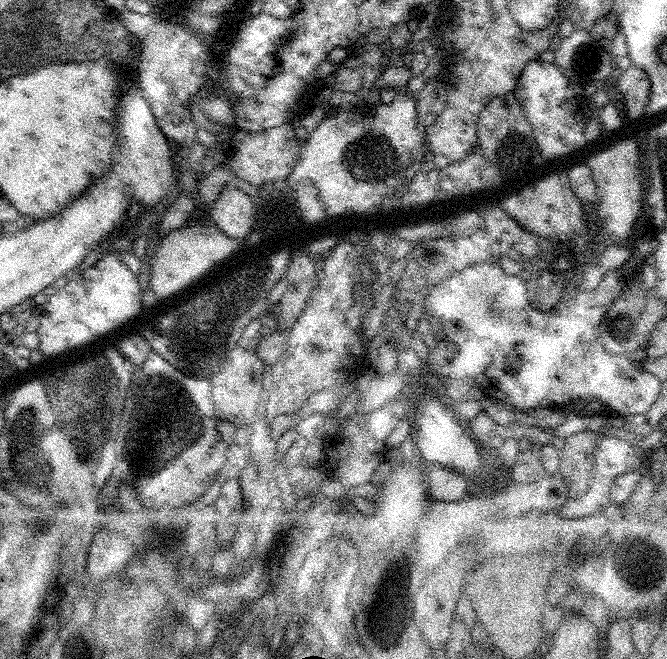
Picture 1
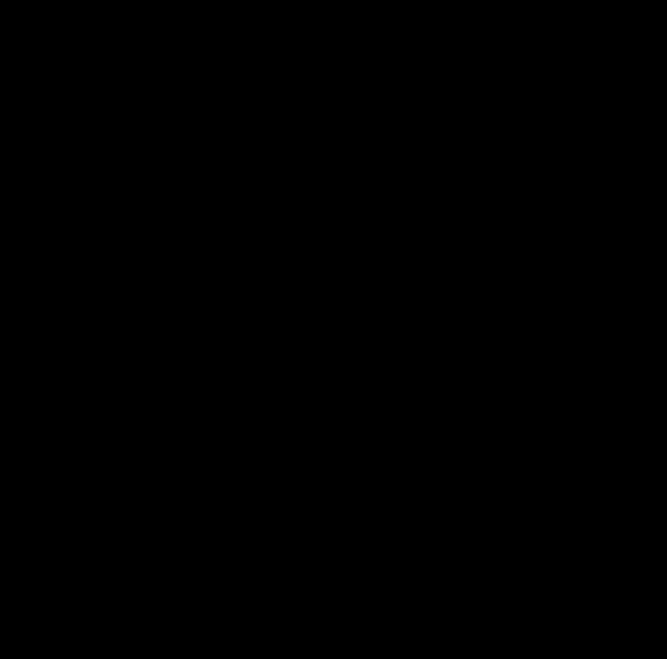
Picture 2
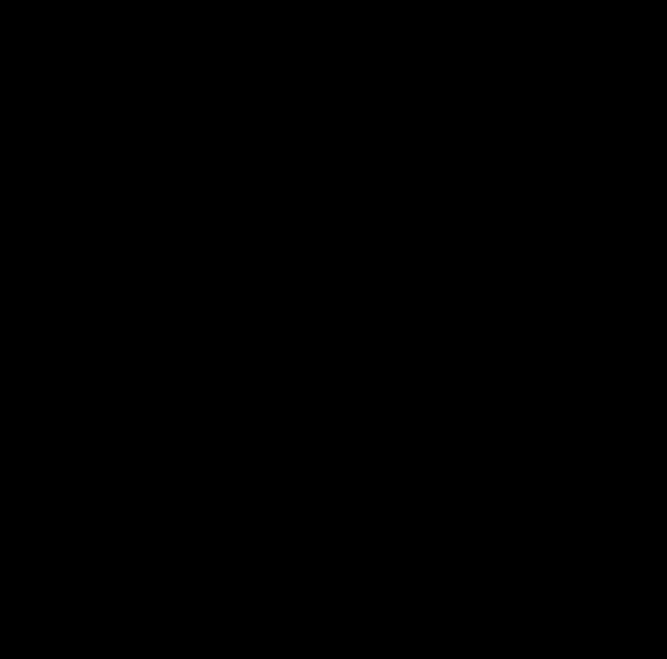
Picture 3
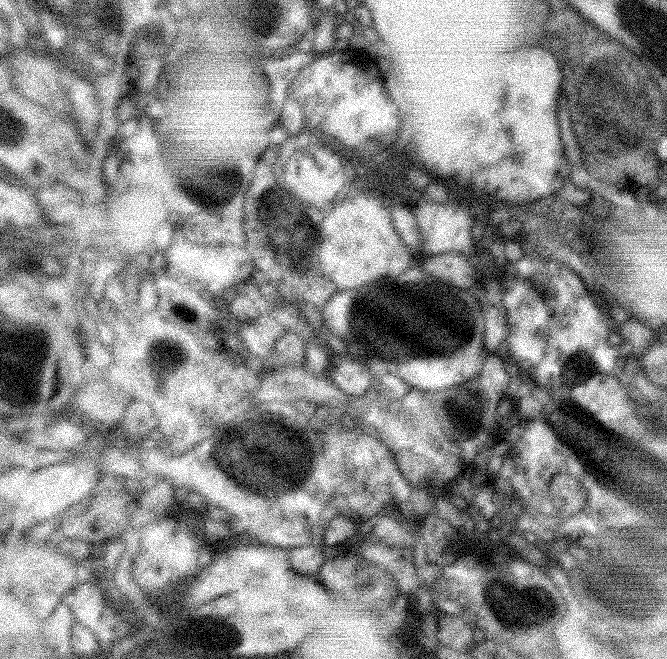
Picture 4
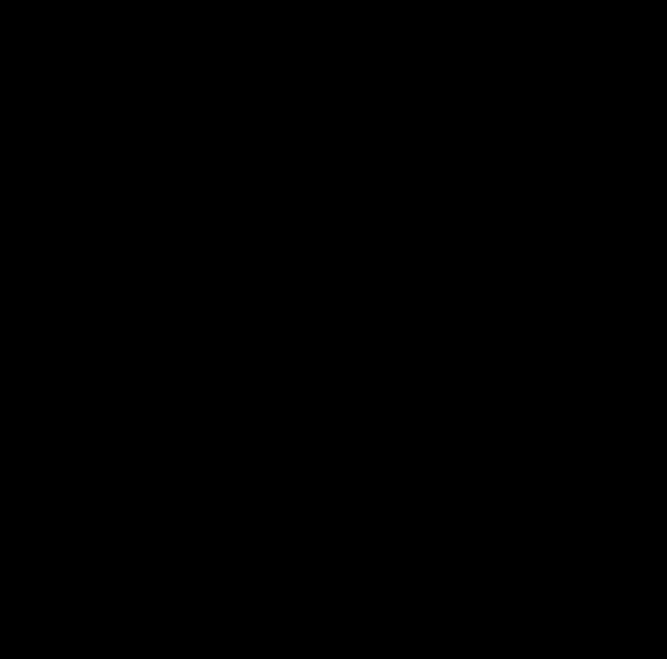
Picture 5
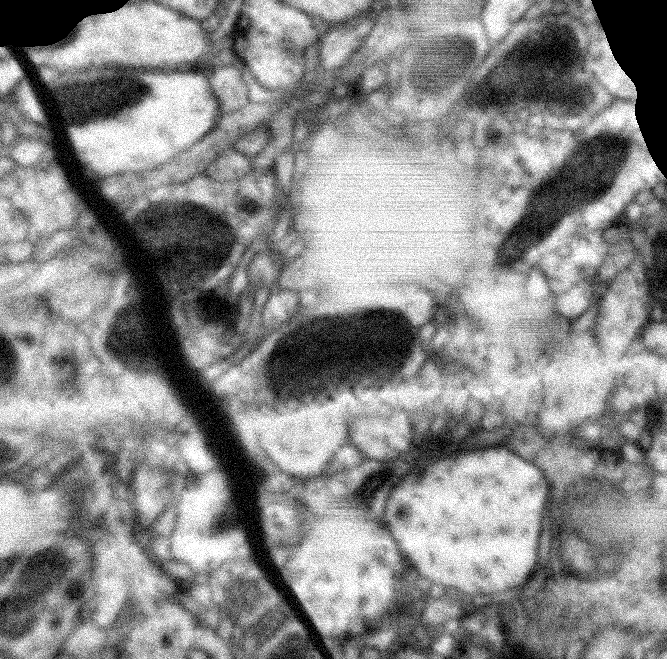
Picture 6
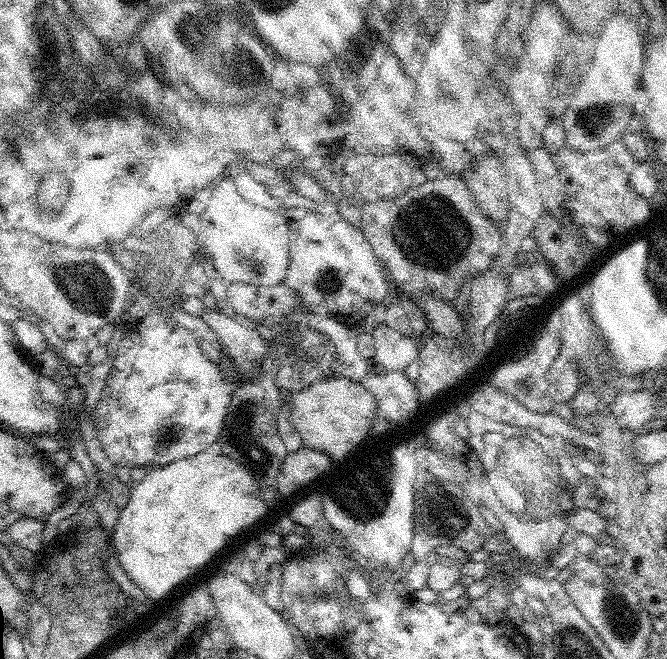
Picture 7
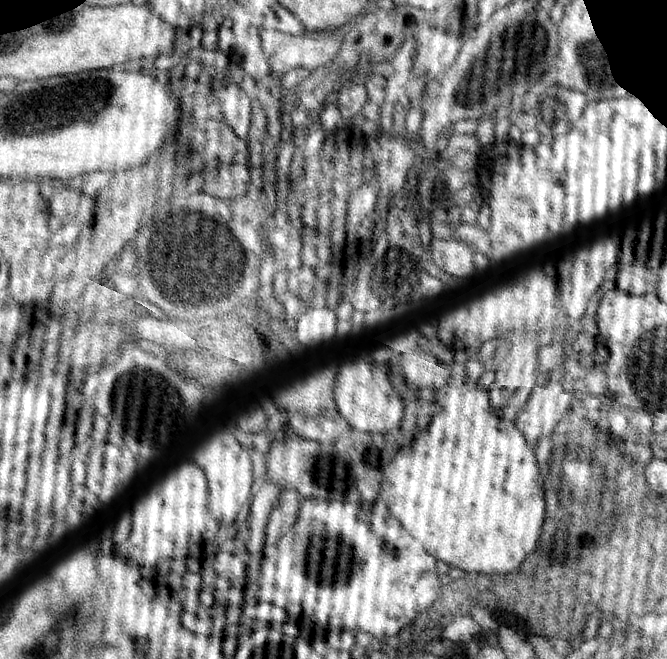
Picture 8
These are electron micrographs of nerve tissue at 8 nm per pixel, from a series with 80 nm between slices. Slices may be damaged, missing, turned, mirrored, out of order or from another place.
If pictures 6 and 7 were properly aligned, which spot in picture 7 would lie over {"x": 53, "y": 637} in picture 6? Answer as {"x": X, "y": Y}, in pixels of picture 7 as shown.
{"x": 165, "y": 54}

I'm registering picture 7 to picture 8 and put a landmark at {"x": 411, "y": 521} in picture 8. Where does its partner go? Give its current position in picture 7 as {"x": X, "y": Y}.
{"x": 191, "y": 467}

